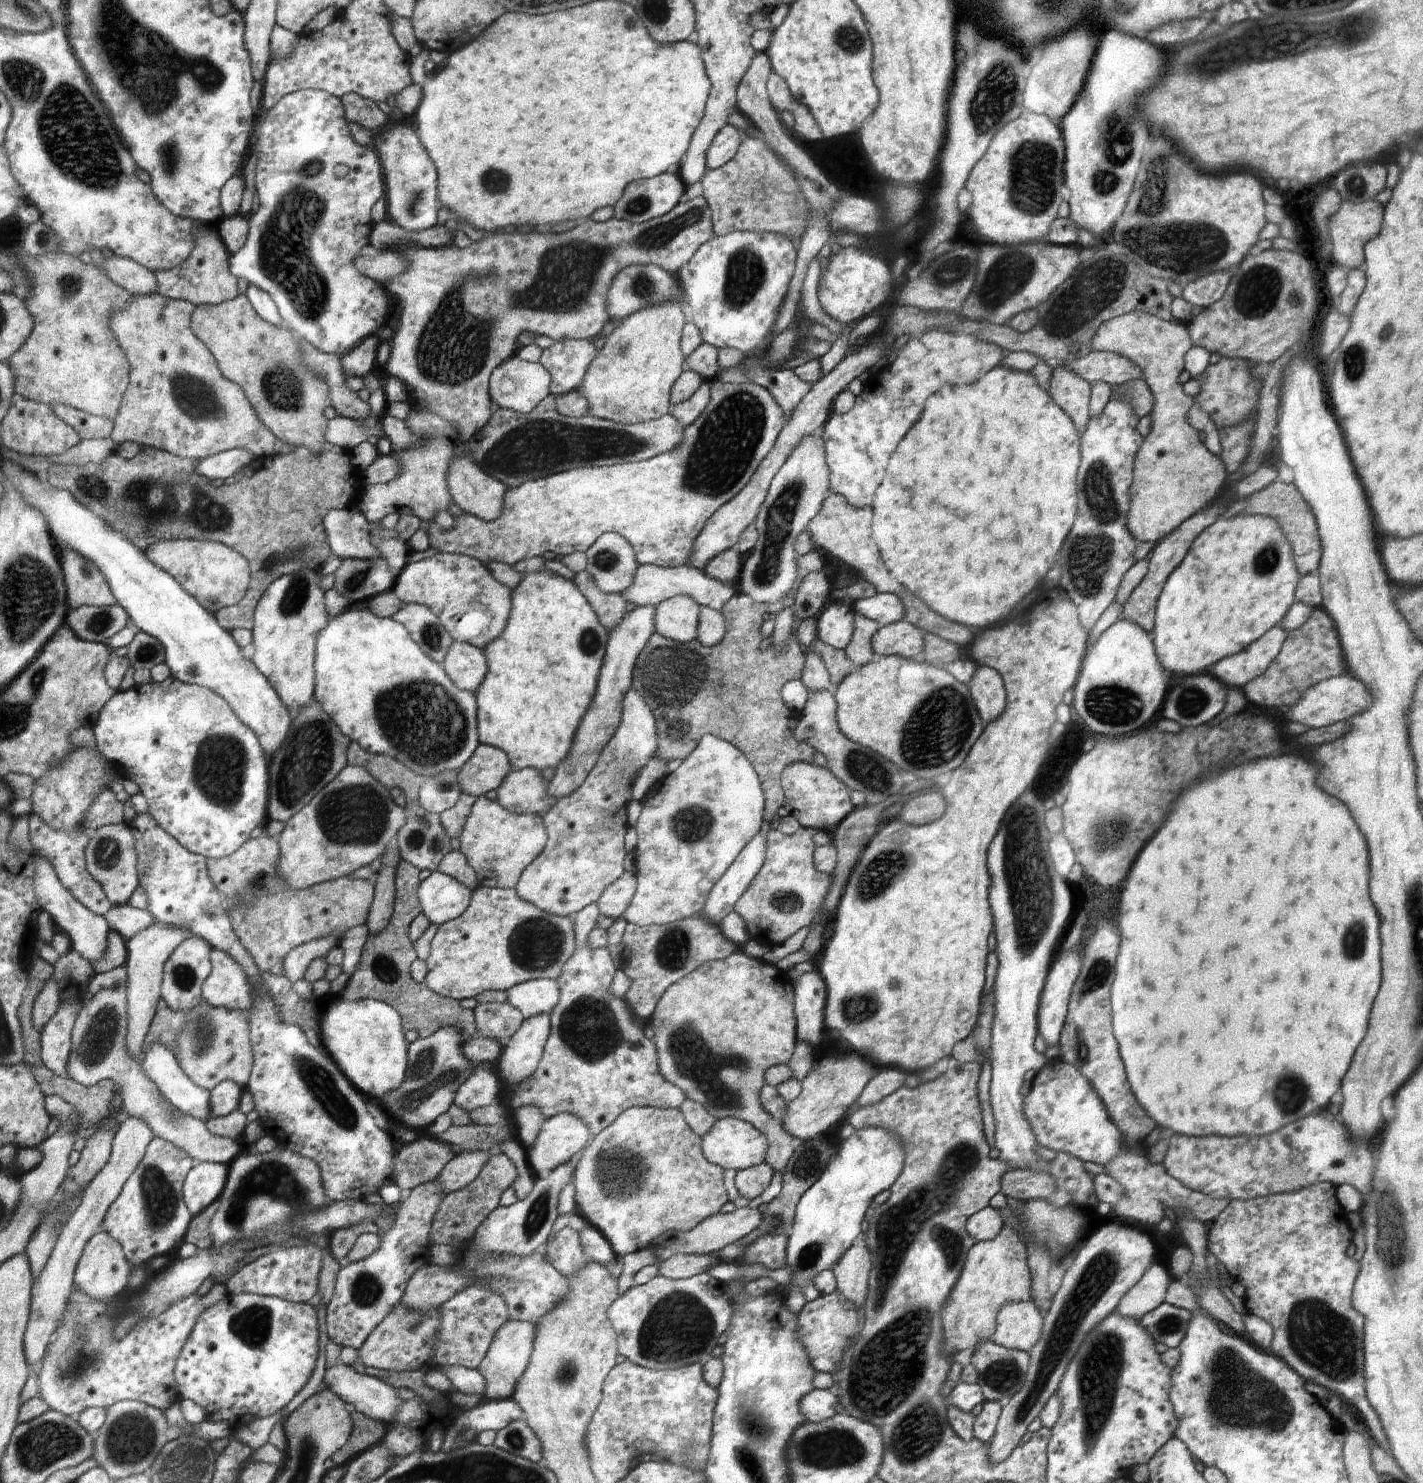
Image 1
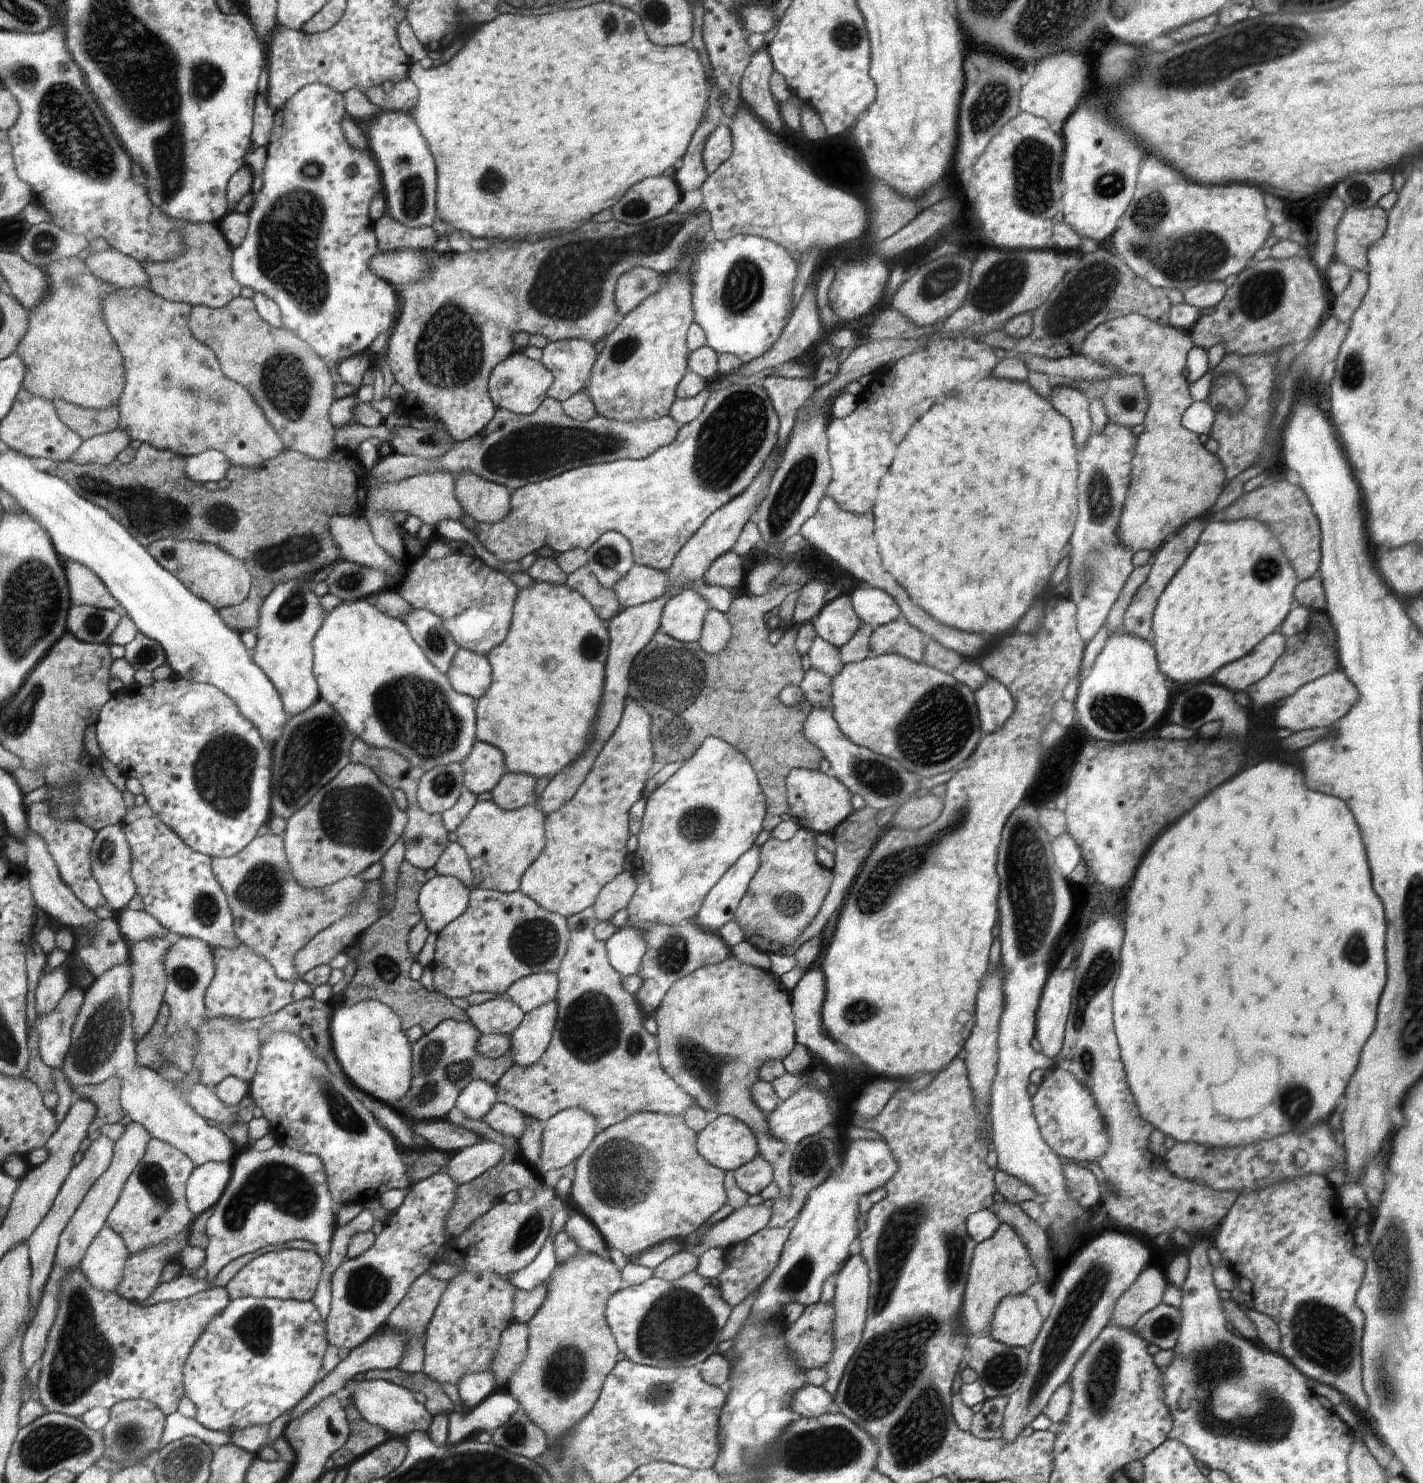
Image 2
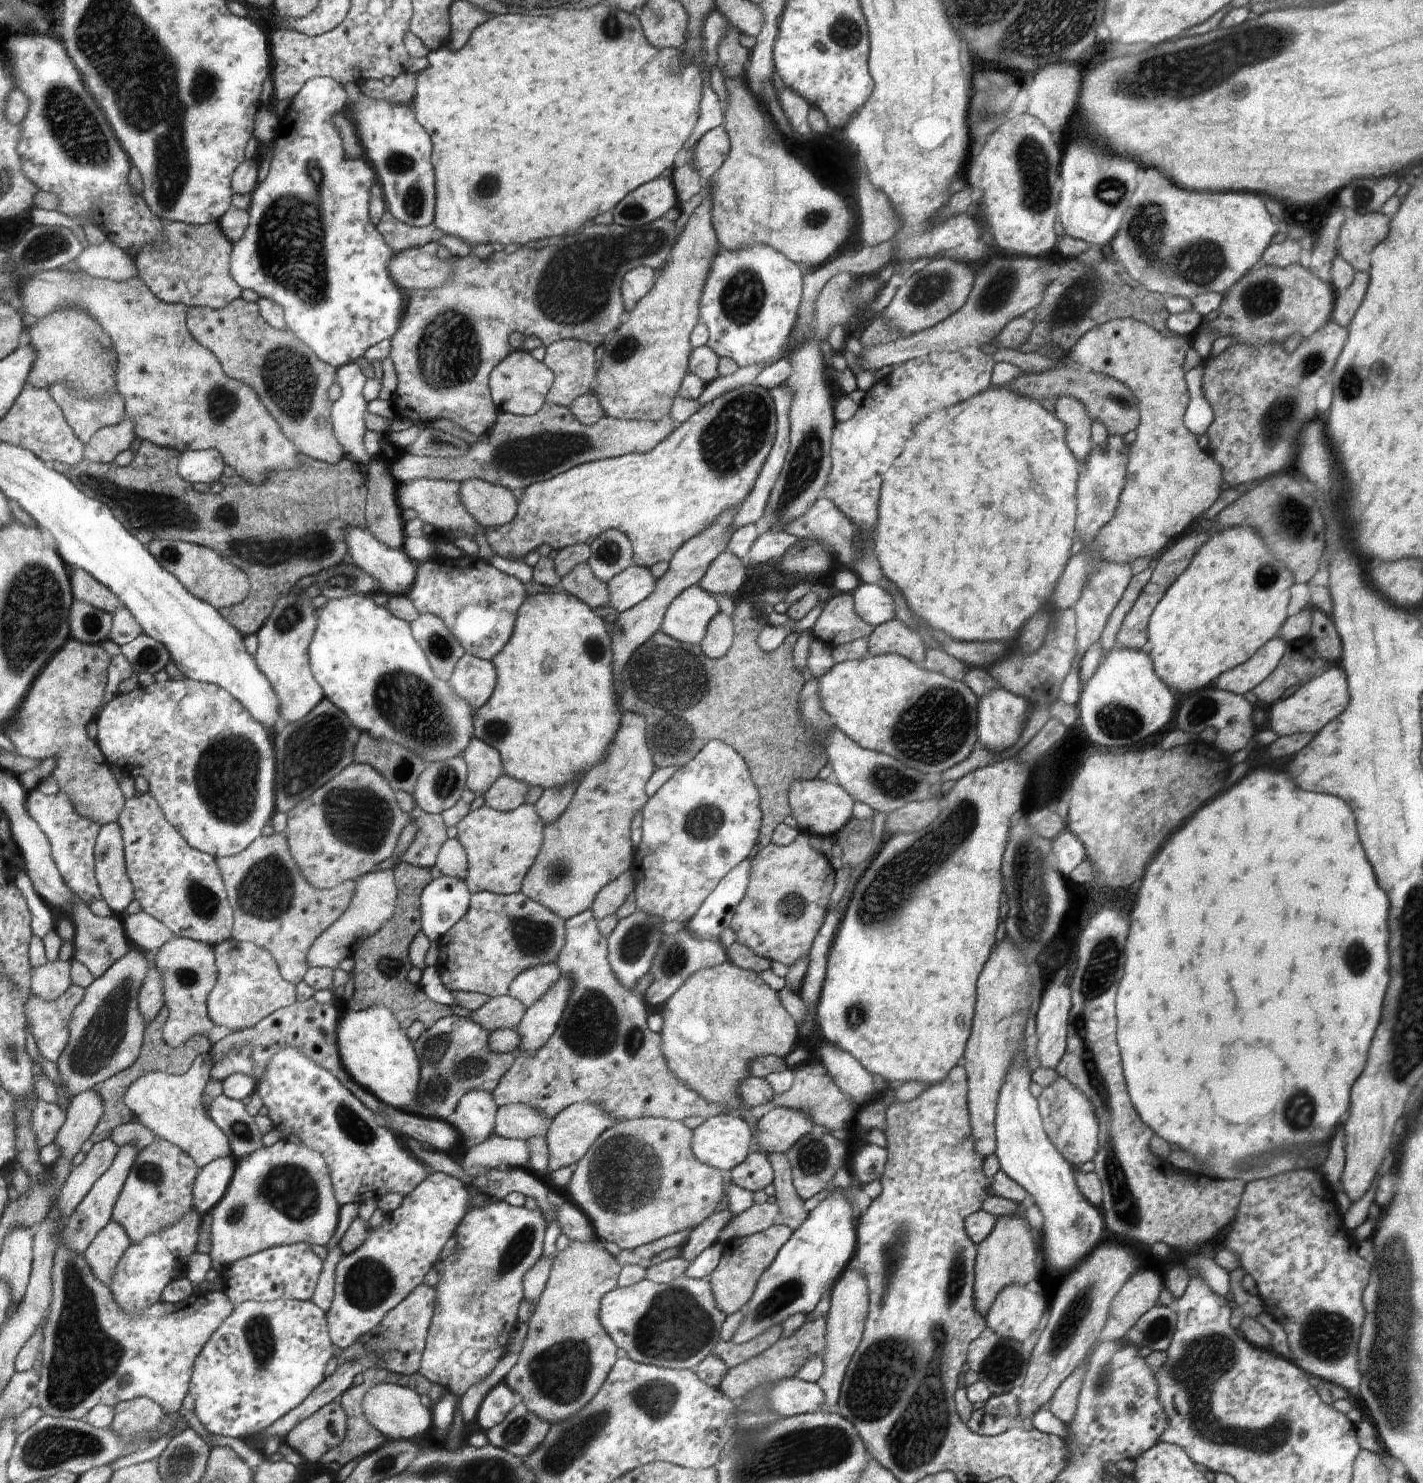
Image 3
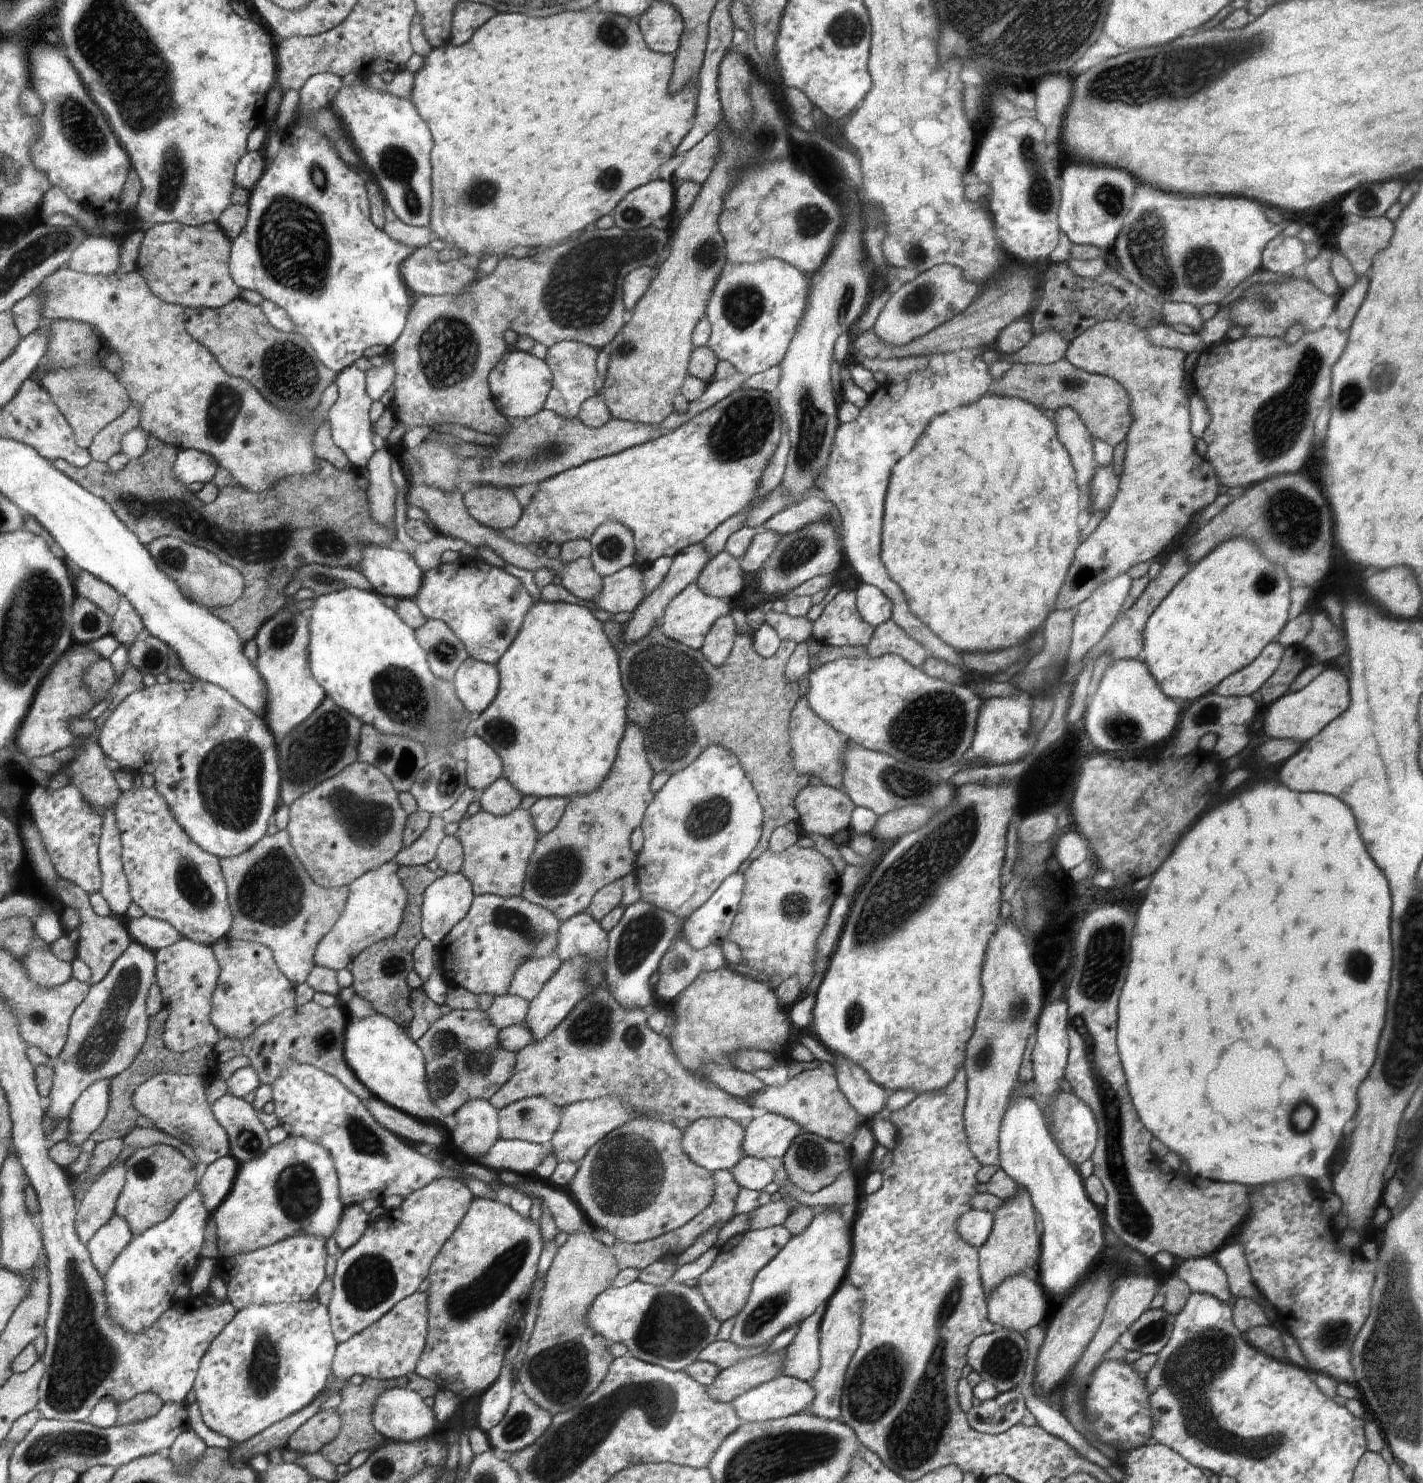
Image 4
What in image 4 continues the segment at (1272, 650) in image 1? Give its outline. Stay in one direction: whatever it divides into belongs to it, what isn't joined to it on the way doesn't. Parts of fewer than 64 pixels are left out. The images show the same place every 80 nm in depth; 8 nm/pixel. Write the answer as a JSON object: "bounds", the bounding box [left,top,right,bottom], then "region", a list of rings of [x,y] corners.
{"bounds":[1214,643,1284,697],"region":[[[1268,643],[1248,666],[1223,678],[1214,692],[1223,697],[1251,696],[1274,674],[1283,652],[1284,647],[1280,643]]]}

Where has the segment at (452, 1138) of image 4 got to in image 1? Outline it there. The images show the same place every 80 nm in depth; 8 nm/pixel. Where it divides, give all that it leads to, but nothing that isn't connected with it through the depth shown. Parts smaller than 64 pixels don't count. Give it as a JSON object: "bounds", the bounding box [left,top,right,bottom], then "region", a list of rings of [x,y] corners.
{"bounds":[455,1065,502,1113],"region":[[[478,1065],[478,1068],[470,1074],[469,1080],[458,1090],[455,1104],[467,1113],[480,1110],[499,1100],[502,1090],[498,1075]]]}

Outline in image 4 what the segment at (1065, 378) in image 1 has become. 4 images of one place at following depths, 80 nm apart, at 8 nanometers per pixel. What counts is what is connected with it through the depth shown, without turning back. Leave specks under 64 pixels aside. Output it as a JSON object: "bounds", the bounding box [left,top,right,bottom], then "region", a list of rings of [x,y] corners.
{"bounds":[1054,407,1097,526],"region":[[[1060,407],[1054,411],[1058,440],[1070,455],[1077,485],[1080,491],[1078,522],[1083,526],[1090,519],[1089,482],[1097,467],[1093,453],[1093,436],[1082,417],[1072,407]]]}

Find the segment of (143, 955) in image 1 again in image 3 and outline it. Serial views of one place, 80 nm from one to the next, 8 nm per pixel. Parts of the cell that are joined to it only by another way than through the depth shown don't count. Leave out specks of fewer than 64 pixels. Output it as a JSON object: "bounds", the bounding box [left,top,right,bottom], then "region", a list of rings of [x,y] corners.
{"bounds":[137,950,165,1025],"region":[[[151,950],[142,953],[148,958],[149,971],[137,1002],[141,1014],[144,1016],[145,1024],[148,1025],[165,1007],[165,983],[161,971],[155,964],[156,952]]]}

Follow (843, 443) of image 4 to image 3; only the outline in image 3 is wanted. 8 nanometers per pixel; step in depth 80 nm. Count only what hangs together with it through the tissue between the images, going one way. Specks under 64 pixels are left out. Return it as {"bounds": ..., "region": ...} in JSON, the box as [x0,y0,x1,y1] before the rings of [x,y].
{"bounds":[823,346,995,648],"region":[[[981,346],[970,348],[970,354],[966,356],[959,351],[939,351],[937,354],[908,360],[865,392],[856,414],[846,422],[838,422],[833,430],[833,473],[829,475],[823,497],[834,503],[865,536],[865,554],[855,563],[854,572],[861,583],[876,584],[892,596],[896,619],[920,633],[928,647],[941,648],[941,645],[929,634],[929,630],[922,628],[922,622],[909,610],[898,588],[882,575],[873,550],[879,493],[883,475],[900,456],[904,442],[912,436],[912,428],[922,418],[992,386],[991,375],[995,364],[990,356],[991,352],[987,347]]]}

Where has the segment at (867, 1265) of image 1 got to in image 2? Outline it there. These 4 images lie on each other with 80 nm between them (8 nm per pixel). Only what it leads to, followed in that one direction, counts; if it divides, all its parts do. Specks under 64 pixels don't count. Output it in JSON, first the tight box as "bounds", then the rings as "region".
{"bounds":[822,1254,869,1396],"region":[[[860,1254],[850,1255],[844,1266],[838,1270],[836,1277],[836,1289],[832,1300],[832,1306],[834,1306],[834,1351],[833,1358],[830,1358],[830,1362],[825,1367],[828,1377],[822,1384],[830,1396],[836,1394],[846,1366],[862,1338],[869,1302],[869,1270],[866,1260],[862,1260]]]}

